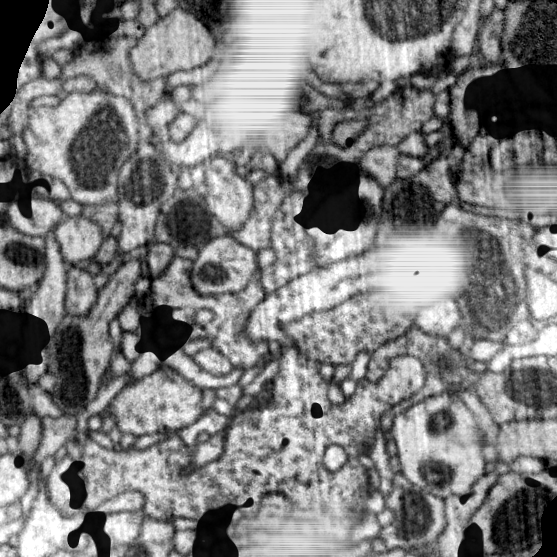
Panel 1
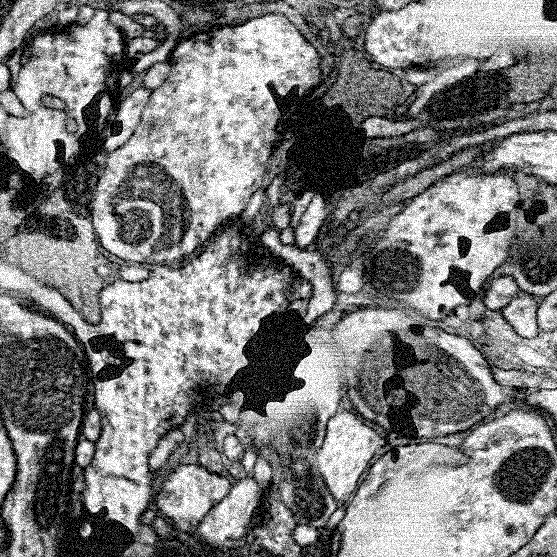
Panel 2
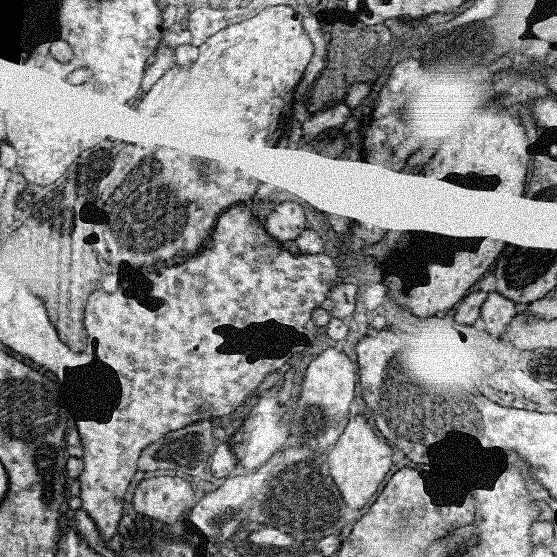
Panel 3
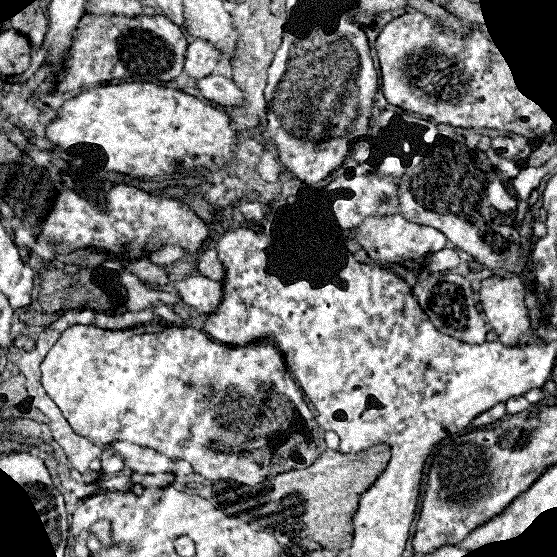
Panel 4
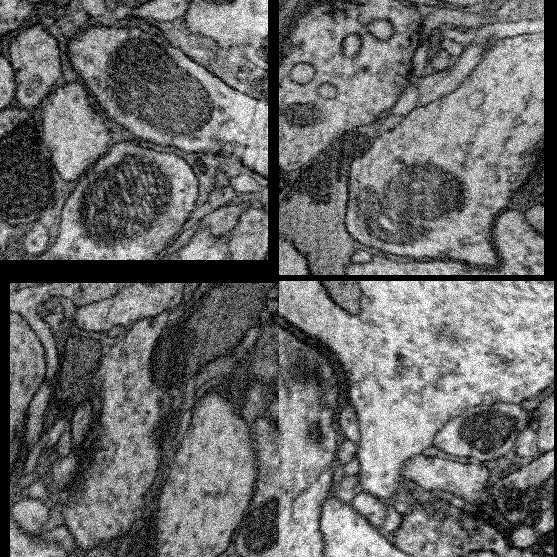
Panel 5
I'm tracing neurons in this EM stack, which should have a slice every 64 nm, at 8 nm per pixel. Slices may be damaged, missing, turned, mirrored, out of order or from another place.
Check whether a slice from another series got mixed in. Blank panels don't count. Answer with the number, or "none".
1

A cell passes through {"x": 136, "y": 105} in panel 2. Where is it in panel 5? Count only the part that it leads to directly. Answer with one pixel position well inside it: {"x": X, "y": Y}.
{"x": 443, "y": 83}

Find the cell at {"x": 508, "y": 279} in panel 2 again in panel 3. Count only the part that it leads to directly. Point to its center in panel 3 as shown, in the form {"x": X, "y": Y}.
{"x": 469, "y": 310}

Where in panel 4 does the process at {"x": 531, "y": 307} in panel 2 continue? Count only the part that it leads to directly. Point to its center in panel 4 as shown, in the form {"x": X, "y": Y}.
{"x": 200, "y": 61}

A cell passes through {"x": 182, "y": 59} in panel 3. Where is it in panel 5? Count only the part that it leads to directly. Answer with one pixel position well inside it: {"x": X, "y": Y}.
{"x": 444, "y": 61}

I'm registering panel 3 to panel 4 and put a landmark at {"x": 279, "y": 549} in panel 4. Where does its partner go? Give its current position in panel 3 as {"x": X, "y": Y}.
{"x": 31, "y": 186}

